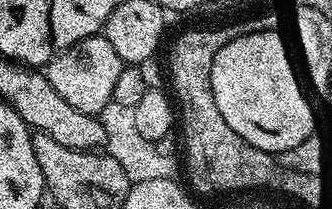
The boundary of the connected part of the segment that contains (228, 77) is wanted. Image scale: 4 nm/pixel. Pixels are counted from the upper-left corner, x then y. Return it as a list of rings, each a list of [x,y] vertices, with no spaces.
[[[248,30],[248,34],[236,33],[223,45],[221,52],[213,56],[213,100],[217,100],[221,116],[225,116],[225,124],[229,124],[241,140],[266,154],[286,156],[290,149],[316,133],[312,95],[301,77],[296,55],[293,50],[291,55],[282,33],[279,30]]]

